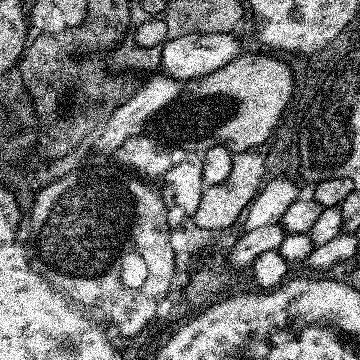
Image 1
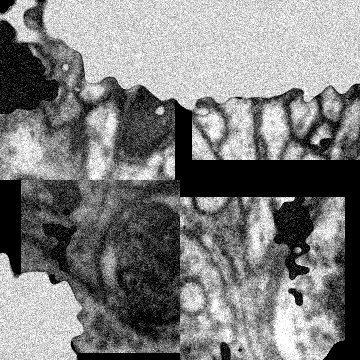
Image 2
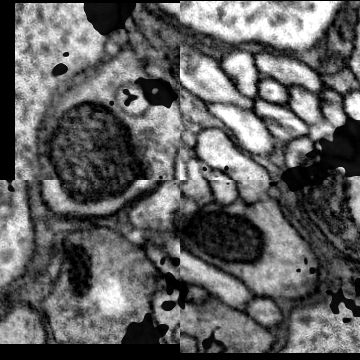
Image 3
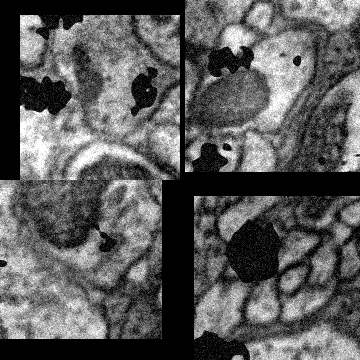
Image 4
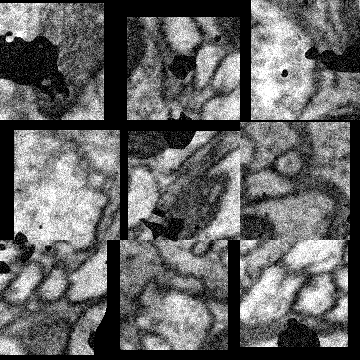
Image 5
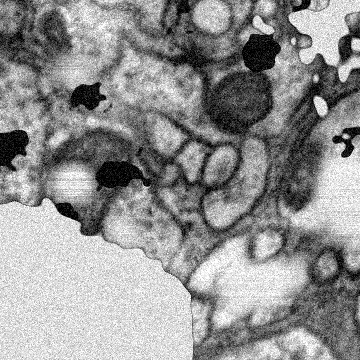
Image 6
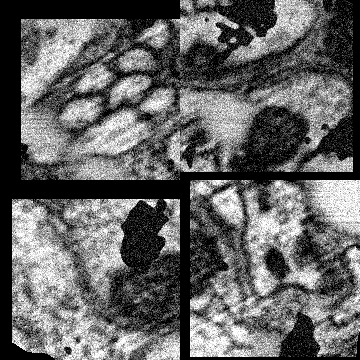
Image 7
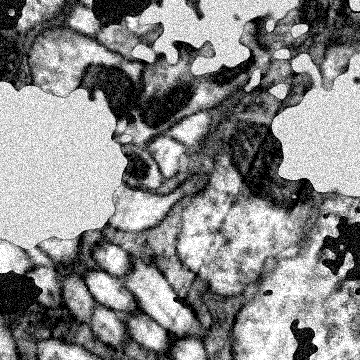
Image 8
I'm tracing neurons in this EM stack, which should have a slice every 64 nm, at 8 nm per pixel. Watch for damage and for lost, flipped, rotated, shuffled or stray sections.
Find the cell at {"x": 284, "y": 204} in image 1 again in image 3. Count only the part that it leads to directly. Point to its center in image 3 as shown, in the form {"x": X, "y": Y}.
{"x": 254, "y": 137}

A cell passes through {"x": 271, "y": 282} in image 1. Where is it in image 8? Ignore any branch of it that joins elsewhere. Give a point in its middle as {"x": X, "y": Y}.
{"x": 150, "y": 336}

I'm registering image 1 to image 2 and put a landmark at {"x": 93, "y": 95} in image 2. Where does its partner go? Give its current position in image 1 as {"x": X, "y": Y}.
{"x": 180, "y": 61}

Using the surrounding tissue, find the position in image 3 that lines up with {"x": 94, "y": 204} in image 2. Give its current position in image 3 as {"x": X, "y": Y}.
{"x": 86, "y": 225}

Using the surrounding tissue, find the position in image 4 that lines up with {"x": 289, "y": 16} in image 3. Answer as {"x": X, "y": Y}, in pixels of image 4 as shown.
{"x": 324, "y": 346}

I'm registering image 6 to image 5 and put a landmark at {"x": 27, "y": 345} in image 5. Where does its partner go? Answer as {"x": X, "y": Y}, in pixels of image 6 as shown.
{"x": 321, "y": 319}

